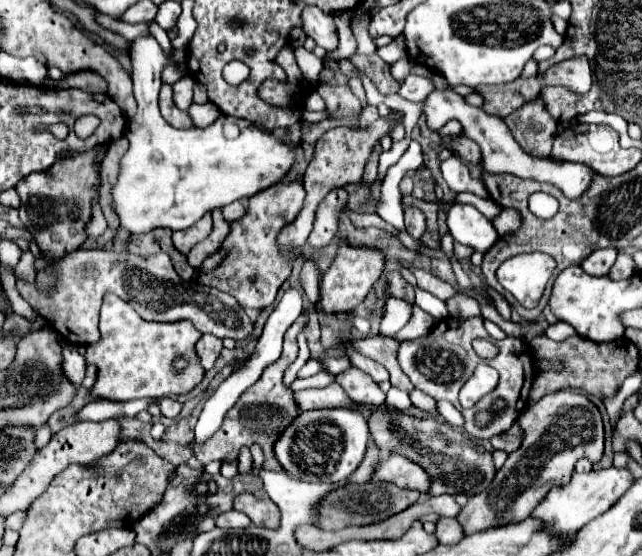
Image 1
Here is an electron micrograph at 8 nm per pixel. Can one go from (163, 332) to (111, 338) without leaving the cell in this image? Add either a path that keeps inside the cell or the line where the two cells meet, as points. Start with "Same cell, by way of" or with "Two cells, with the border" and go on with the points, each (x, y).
Same cell, by way of (137, 338)

